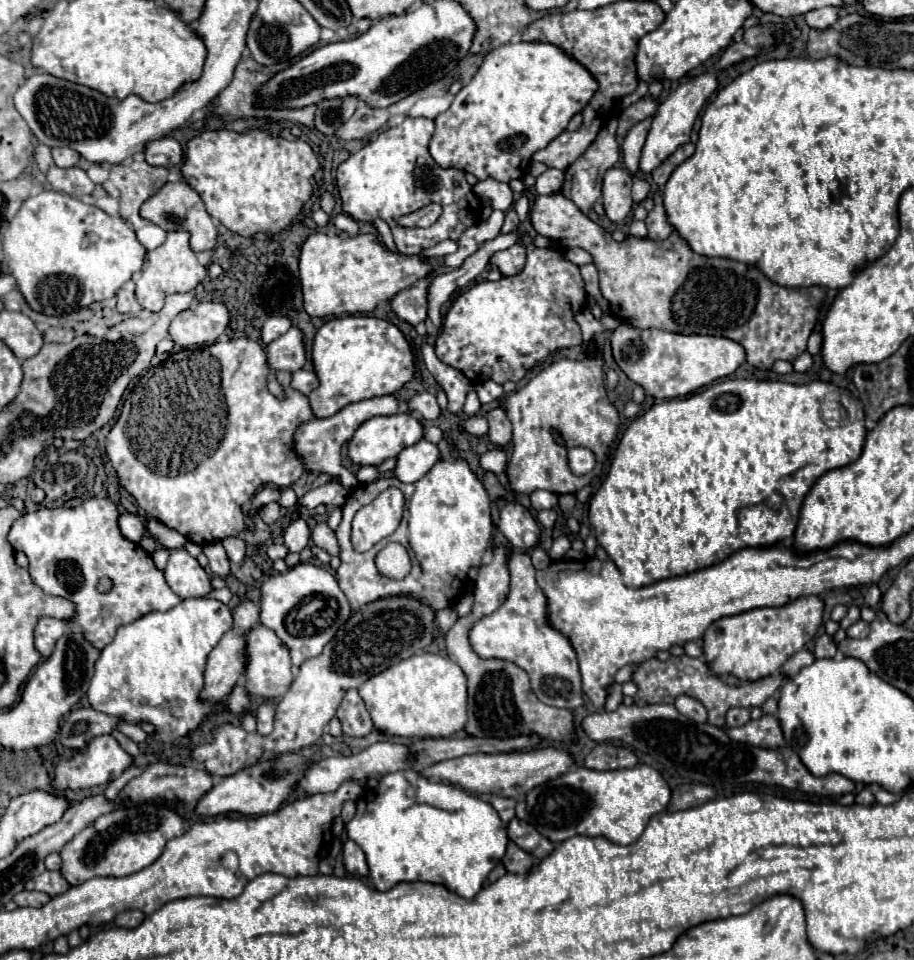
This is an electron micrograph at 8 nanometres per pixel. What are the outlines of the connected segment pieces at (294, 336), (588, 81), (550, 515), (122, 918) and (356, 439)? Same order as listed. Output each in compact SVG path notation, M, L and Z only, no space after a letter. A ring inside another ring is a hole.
M290 327L288 333L278 337L266 347L268 363L272 371L298 371L306 363L306 349L304 349L304 333L298 327Z
M524 41L502 45L484 57L478 73L456 93L450 109L434 119L436 131L430 141L430 155L440 167L462 169L476 179L488 175L504 183L510 179L522 179L528 173L532 155L556 139L566 129L568 121L586 107L594 93L596 79L592 79L576 59L564 55L560 47L552 47L552 43Z
M542 510L539 511L536 515L538 522L544 528L553 528L557 519L557 513L553 510Z
M124 911L114 919L114 925L124 927L124 929L132 929L132 927L138 927L142 923L142 919L144 919L142 911Z
M396 413L388 417L372 417L358 427L358 431L348 441L348 455L356 465L380 465L384 459L396 457L404 447L414 445L424 435L422 423L410 413Z

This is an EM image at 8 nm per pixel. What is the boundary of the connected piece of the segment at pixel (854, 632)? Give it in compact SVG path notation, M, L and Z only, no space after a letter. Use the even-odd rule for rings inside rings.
M858 621L858 623L854 623L854 625L850 625L848 629L846 629L846 635L848 637L852 637L852 639L862 639L862 637L868 637L868 633L870 633L870 625L866 623L866 621Z

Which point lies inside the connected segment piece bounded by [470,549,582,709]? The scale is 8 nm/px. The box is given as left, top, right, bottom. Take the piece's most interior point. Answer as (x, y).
(518, 631)

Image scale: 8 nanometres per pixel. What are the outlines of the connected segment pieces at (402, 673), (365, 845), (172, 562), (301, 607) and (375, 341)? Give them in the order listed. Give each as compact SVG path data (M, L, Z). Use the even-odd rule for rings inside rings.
M436 653L414 655L360 685L360 697L372 715L374 727L396 737L450 737L466 725L464 671L448 657Z
M414 769L386 775L380 779L380 785L372 791L366 791L356 801L356 805L356 815L346 825L346 831L348 837L352 837L352 841L362 847L370 877L378 891L388 891L402 881L426 881L444 885L448 891L464 899L472 899L482 889L488 873L500 863L508 845L506 825L500 821L496 809L490 803L466 793L456 785L432 781Z
M174 549L170 553L164 575L166 583L180 599L206 597L212 591L210 575L192 555L186 553L186 549Z
M310 561L298 563L286 573L270 575L262 581L260 591L260 623L286 643L296 667L310 657L318 657L324 645L350 617L350 605L340 591L336 577Z
M348 315L324 323L314 337L312 361L320 379L320 387L308 395L316 417L332 417L350 403L392 395L414 379L410 343L394 323L378 317Z

